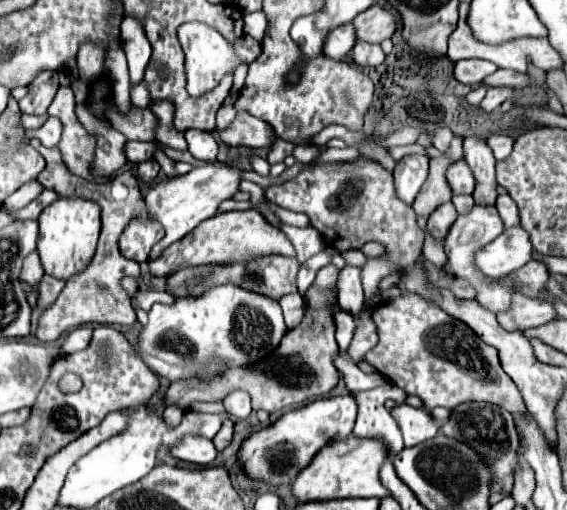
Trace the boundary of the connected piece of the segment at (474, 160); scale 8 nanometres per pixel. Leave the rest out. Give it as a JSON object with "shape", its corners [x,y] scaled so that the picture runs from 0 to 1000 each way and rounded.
{"shape":[[[843,269],[818,273],[818,316],[836,335],[840,371],[832,378],[840,402],[871,402],[878,386],[878,355],[875,355],[875,312],[857,280],[850,280]]]}

